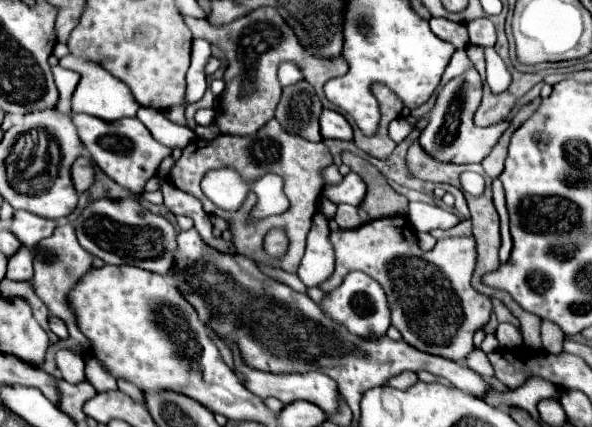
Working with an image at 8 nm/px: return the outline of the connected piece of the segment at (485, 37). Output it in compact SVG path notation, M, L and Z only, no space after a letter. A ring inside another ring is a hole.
M479 18L473 22L467 22L467 30L469 30L469 42L475 46L495 46L495 42L497 42L495 26L489 18Z

